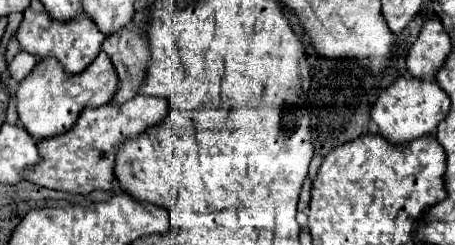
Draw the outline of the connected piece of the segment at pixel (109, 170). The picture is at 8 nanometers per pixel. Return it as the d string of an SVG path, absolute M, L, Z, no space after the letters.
M136 95L134 99L126 101L120 107L116 105L88 107L78 115L78 121L72 129L36 143L42 159L40 163L28 167L22 173L22 177L38 187L78 195L88 195L92 191L110 191L118 143L122 143L128 137L136 137L144 133L148 127L160 123L166 115L166 109L168 109L166 99L146 95Z

